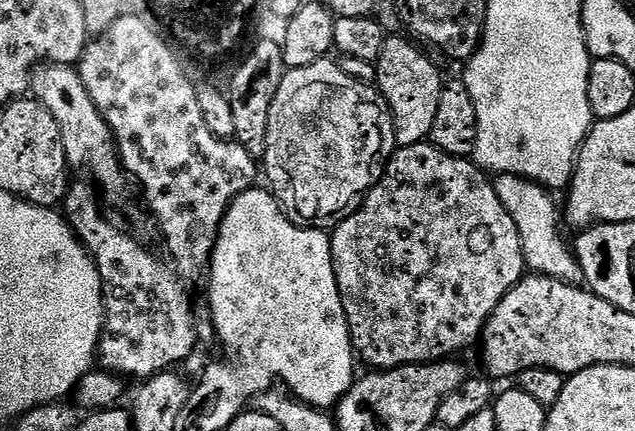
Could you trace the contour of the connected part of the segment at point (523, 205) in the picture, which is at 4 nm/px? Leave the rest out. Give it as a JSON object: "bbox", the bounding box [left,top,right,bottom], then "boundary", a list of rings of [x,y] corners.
{"bbox":[493,175,585,286],"boundary":[[[499,175],[493,180],[498,199],[506,208],[506,213],[518,226],[519,239],[522,241],[522,253],[525,266],[535,274],[550,276],[572,286],[583,286],[585,274],[575,252],[568,249],[558,233],[558,211],[551,197],[553,195],[531,179],[520,179],[516,175]]]}

